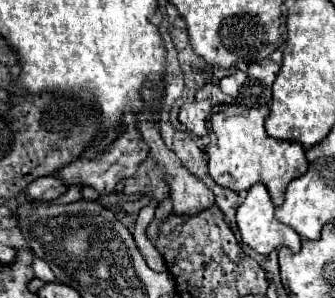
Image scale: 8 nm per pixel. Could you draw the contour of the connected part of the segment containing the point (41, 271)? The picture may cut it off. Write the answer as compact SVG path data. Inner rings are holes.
M40 258L34 260L34 272L36 272L36 278L40 278L44 282L54 282L56 280L54 272L50 270L50 266L44 260L40 260Z

